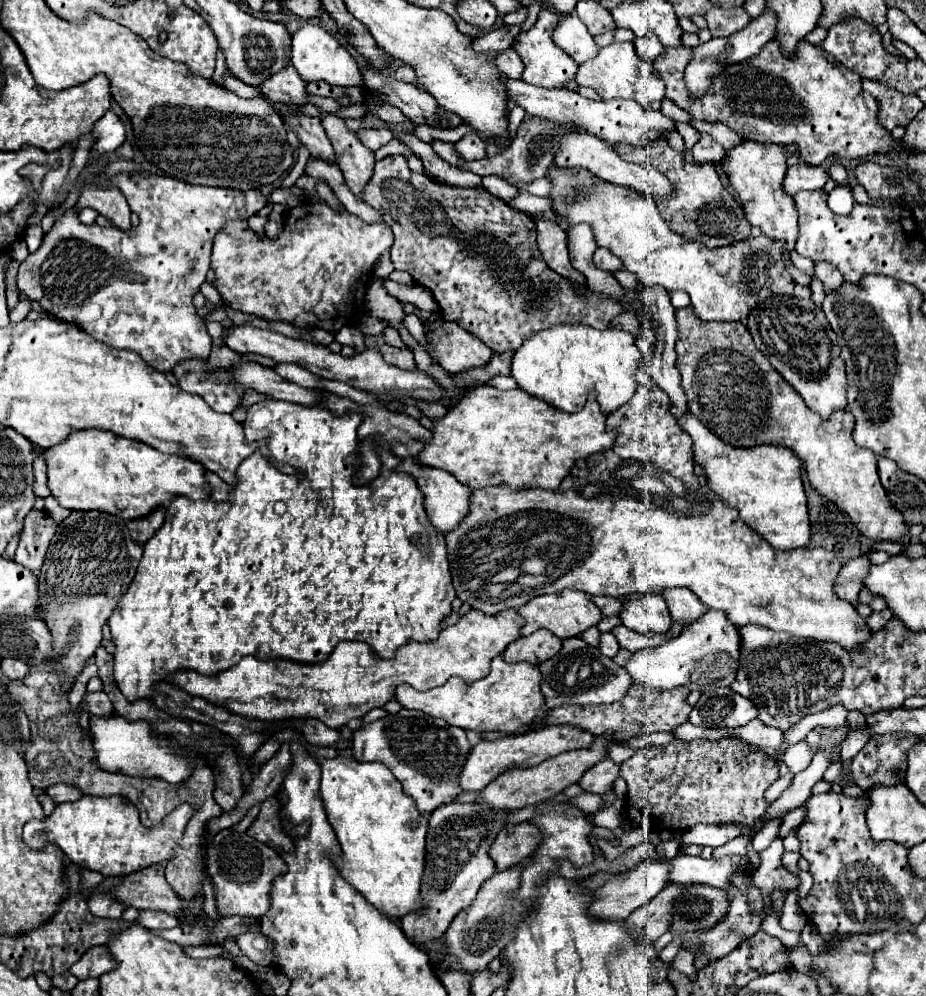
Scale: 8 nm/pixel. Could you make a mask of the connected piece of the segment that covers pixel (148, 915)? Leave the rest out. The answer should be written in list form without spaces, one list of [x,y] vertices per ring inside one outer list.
[[[142,910],[138,916],[138,922],[146,928],[152,930],[164,930],[164,928],[174,928],[180,920],[176,916],[164,914],[164,912],[154,912],[154,910]]]

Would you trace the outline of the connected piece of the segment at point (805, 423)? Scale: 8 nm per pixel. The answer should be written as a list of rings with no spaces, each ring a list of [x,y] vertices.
[[[692,306],[676,310],[678,322],[678,342],[676,342],[676,368],[682,376],[682,388],[690,402],[690,412],[704,422],[704,426],[716,434],[722,442],[734,448],[752,448],[758,444],[778,444],[794,450],[806,464],[806,472],[810,476],[812,486],[824,494],[830,502],[834,502],[840,510],[844,510],[856,528],[872,540],[900,540],[908,534],[908,524],[904,516],[892,508],[888,494],[878,478],[876,456],[872,450],[864,450],[854,444],[852,428],[854,416],[852,412],[836,412],[832,420],[820,420],[806,404],[800,400],[800,394],[784,382],[784,378],[768,364],[768,358],[760,354],[748,328],[742,322],[708,322],[702,324],[696,320]]]

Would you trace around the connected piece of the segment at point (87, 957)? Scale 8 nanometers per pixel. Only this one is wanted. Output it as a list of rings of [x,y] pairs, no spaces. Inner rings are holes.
[[[94,946],[92,950],[84,952],[78,962],[70,966],[70,972],[78,980],[86,980],[86,978],[100,978],[104,972],[110,972],[112,968],[116,968],[116,964],[112,964],[112,956],[108,956],[108,948]]]

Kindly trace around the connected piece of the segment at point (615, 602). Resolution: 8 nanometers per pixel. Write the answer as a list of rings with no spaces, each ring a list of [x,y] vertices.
[[[598,596],[598,598],[592,598],[592,602],[600,608],[602,616],[620,616],[622,614],[622,600],[620,598]]]

